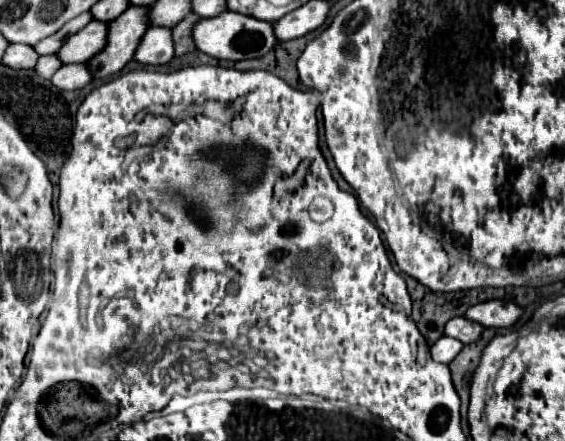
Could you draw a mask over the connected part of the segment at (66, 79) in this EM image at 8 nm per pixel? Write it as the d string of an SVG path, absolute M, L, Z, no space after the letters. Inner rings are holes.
M72 63L72 65L64 65L62 69L58 69L58 73L50 81L58 89L74 91L74 89L82 89L84 85L92 83L94 81L94 73L92 73L88 63Z

